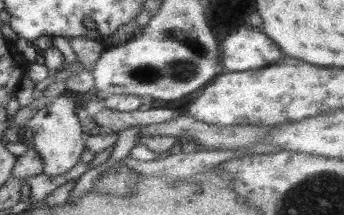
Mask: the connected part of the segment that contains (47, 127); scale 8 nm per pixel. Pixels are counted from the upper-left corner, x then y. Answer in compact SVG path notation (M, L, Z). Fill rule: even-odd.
M63 93L49 101L39 109L31 119L26 121L25 130L31 130L33 137L30 141L35 151L43 159L43 171L47 178L61 176L67 171L71 171L79 159L81 153L85 151L85 139L87 135L83 133L82 125L79 121L76 109L79 107L75 94Z

